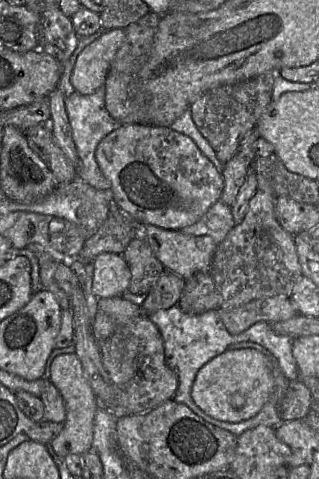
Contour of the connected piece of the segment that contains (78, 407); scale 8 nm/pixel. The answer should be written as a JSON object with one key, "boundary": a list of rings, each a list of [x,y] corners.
{"boundary":[[[76,353],[57,356],[50,368],[50,379],[59,390],[66,408],[66,419],[60,434],[50,442],[50,447],[61,459],[69,454],[83,455],[91,450],[94,417],[99,408],[95,396]]]}

